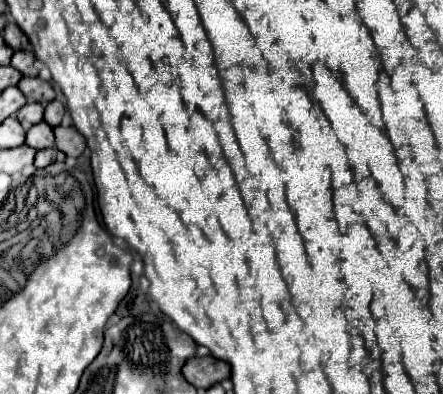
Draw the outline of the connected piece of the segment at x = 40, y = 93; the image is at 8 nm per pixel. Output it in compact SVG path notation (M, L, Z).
M23 76L17 86L19 86L21 92L27 96L29 102L41 102L43 106L47 106L47 104L55 98L53 86L51 86L49 82L45 82L45 80L41 80L41 78Z

